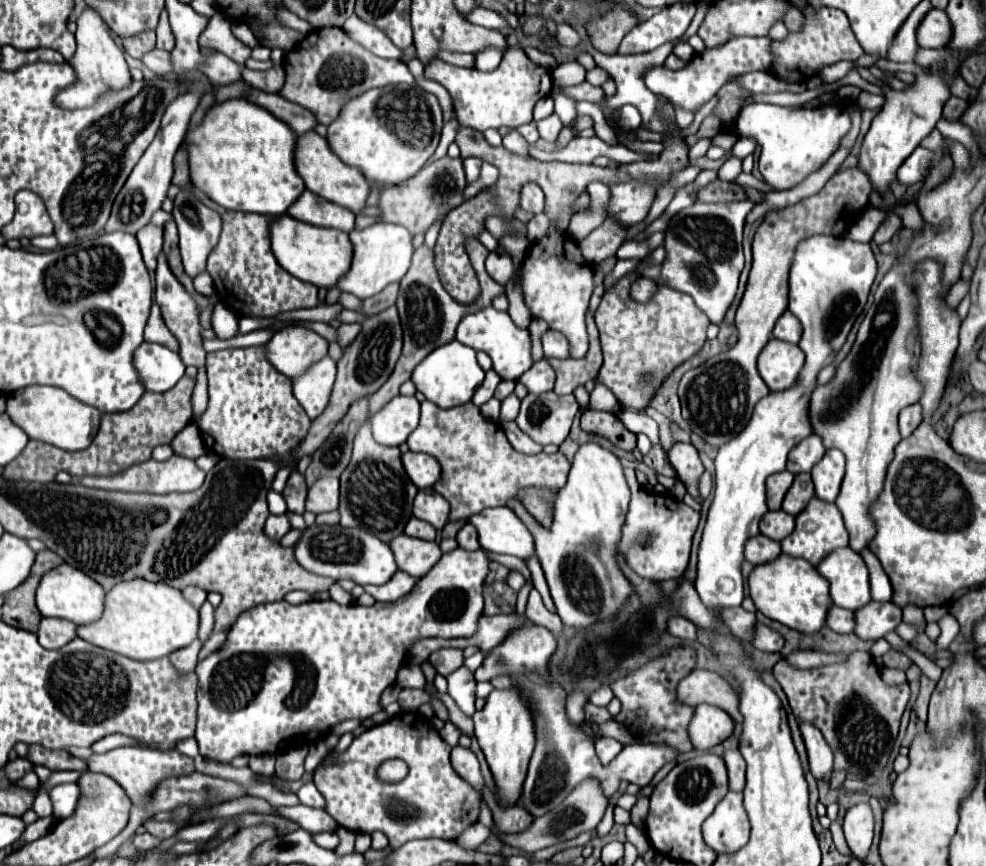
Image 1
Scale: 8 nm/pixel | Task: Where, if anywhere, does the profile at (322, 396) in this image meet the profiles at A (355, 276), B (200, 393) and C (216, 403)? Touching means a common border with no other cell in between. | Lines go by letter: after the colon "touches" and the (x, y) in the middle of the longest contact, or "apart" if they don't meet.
A: apart
B: apart
C: touches (298, 401)

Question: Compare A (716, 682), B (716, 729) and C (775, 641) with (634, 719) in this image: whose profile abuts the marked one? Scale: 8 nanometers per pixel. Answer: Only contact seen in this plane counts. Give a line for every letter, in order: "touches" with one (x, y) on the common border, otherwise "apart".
A: touches (676, 687)
B: touches (687, 730)
C: apart

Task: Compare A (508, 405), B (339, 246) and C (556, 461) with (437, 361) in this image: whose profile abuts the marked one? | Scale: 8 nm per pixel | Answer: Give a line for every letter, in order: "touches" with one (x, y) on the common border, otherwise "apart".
A: apart
B: apart
C: touches (445, 408)

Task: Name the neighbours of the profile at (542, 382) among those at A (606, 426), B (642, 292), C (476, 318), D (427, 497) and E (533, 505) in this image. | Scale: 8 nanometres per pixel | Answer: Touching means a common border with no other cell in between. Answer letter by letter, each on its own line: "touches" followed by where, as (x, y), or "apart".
A: apart
B: apart
C: touches (526, 370)
D: apart
E: apart

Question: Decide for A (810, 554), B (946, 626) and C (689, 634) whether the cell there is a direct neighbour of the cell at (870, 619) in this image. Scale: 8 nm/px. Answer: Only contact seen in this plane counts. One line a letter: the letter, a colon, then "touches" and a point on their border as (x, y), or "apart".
A: apart
B: apart
C: apart

